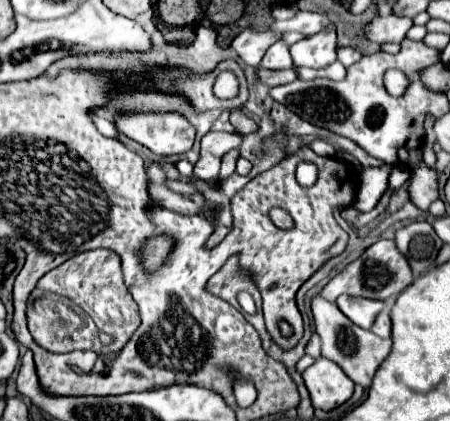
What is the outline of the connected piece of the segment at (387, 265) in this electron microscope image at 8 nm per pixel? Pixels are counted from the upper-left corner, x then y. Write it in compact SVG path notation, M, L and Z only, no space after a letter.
M380 239L370 245L356 261L348 263L324 289L322 297L336 301L340 295L358 295L370 299L388 299L404 291L412 283L412 271L408 259L398 251L396 243L390 239Z

